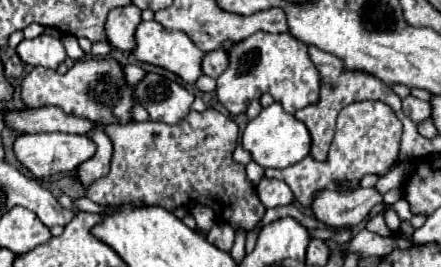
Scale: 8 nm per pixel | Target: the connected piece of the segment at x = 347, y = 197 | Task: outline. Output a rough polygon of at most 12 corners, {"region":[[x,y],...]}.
{"region":[[372,188],[314,194],[312,212],[330,226],[354,226],[382,202]]}

